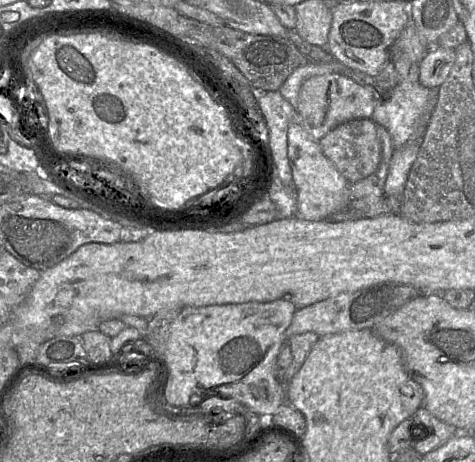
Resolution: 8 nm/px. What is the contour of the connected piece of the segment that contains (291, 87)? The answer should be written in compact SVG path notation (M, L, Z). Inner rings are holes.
M310 63L308 65L298 67L288 76L278 91L293 106L295 111L297 111L298 93L303 82L313 76L337 73L337 71L340 71L339 69L347 68L342 66L340 63Z

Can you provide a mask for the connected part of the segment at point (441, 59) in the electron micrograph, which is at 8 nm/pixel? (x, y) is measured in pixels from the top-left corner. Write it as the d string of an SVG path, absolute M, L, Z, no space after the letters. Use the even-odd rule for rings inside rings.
M440 46L430 49L419 64L419 83L429 89L438 89L447 79L455 60L455 49Z

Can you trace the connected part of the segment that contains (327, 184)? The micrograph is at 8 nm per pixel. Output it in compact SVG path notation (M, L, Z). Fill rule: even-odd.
M297 120L292 121L287 133L288 159L297 191L297 218L321 221L341 212L350 204L348 181L323 154L319 141L314 140Z

